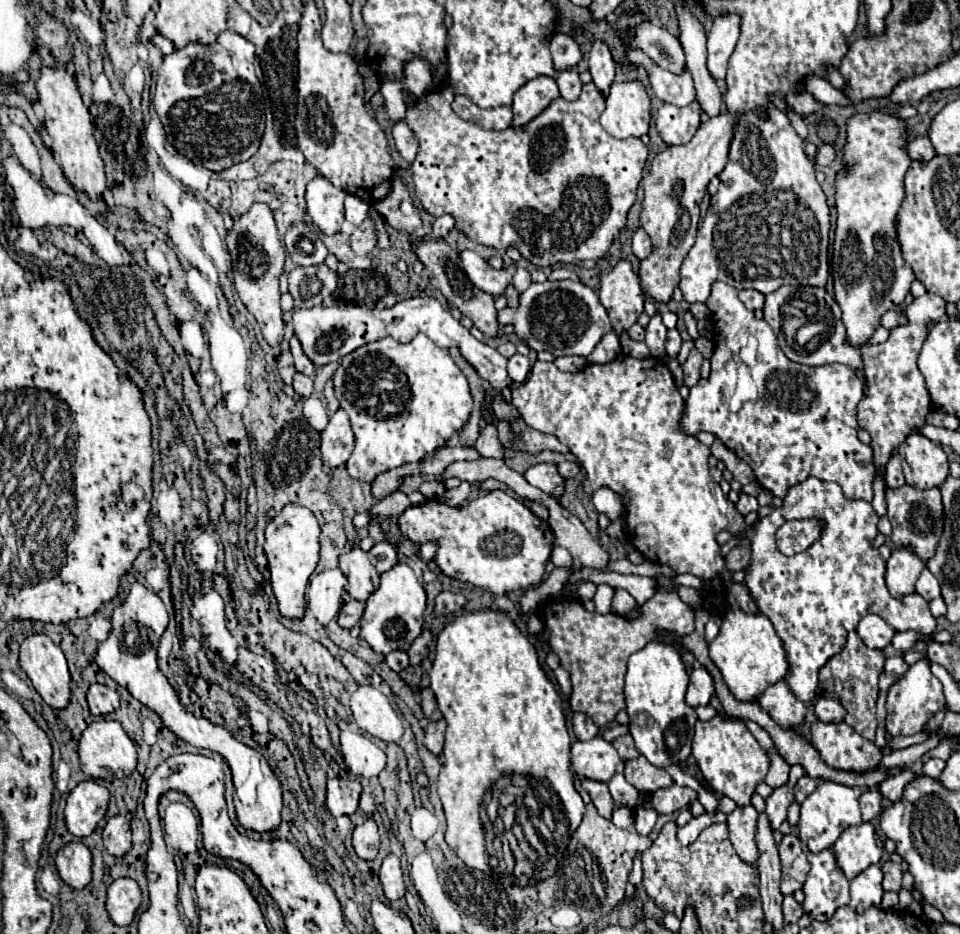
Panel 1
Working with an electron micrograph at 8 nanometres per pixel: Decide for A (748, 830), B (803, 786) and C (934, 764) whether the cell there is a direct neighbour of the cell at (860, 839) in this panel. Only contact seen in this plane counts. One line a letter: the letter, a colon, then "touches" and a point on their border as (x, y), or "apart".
A: apart
B: apart
C: apart

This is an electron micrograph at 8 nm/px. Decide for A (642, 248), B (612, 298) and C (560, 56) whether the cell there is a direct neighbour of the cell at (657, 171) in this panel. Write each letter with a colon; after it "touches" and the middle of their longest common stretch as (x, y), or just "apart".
A: touches (650, 242)
B: touches (639, 283)
C: apart

